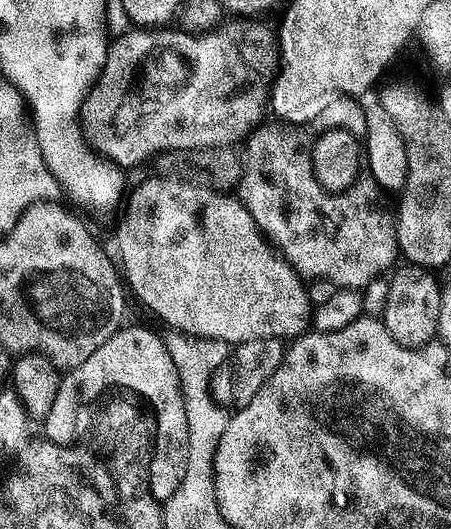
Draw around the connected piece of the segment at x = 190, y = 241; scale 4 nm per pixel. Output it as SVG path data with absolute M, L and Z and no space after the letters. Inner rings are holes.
M152 177L146 182L139 183L134 190L132 187L128 191L127 201L123 206L125 215L122 216L121 223L117 226L118 255L116 254L116 257L119 259L120 273L131 291L132 297L134 294L155 317L162 318L167 324L166 327L179 330L183 334L194 334L196 338L218 338L230 344L246 342L247 340L263 340L264 338L292 340L300 338L310 329L315 307L308 300L306 283L301 275L296 274L289 267L289 263L280 257L276 249L270 245L265 235L255 224L255 220L251 220L251 212L247 212L247 208L241 203L240 198L230 196L220 190L208 190L207 188L199 188L195 184L174 182L172 178Z

